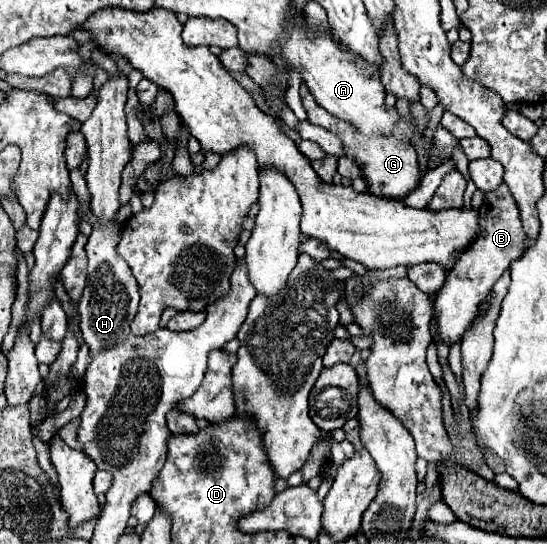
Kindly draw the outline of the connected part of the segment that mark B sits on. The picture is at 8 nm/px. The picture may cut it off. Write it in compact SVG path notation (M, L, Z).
M502 184L498 190L484 194L484 204L480 206L480 232L474 238L474 244L470 244L460 258L456 260L452 272L448 274L442 290L436 296L436 322L440 336L452 344L462 338L462 334L470 328L474 318L478 316L480 302L490 294L492 284L502 276L502 272L510 266L512 260L522 256L528 236L522 230L520 214L516 200L512 198L506 184Z

